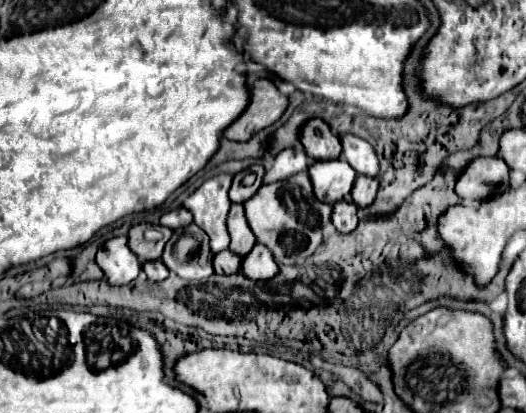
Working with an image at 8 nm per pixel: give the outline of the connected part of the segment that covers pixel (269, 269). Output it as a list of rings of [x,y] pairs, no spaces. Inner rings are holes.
[[[257,243],[253,247],[253,251],[243,259],[241,271],[253,281],[267,281],[267,279],[273,279],[279,273],[279,265],[271,257],[271,251],[263,249],[263,245]]]

